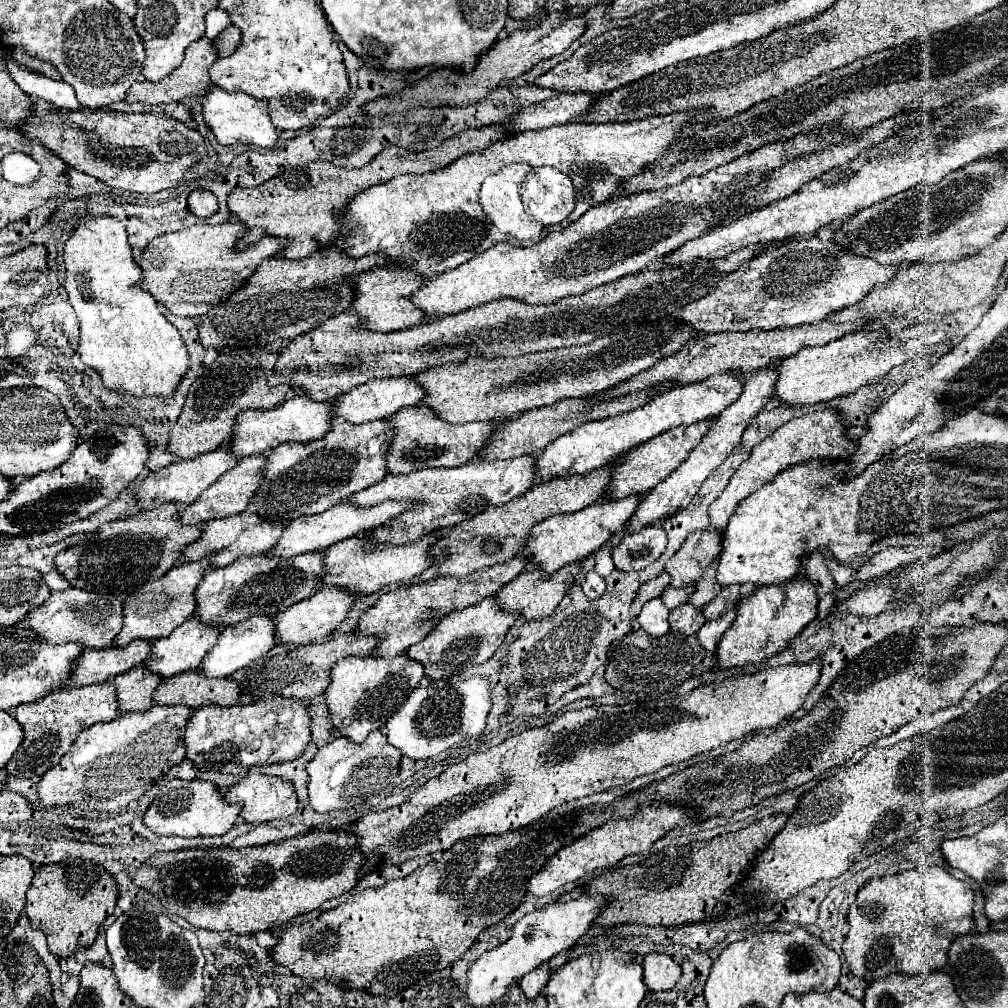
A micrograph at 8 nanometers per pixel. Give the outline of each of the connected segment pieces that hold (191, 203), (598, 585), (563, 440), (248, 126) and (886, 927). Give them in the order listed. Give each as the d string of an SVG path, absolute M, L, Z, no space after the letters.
M194 190L188 196L188 208L194 216L198 216L202 220L208 220L218 212L218 202L216 202L216 196L212 192Z
M588 572L586 580L582 584L582 592L586 594L586 598L598 600L598 596L604 594L604 578L598 576L596 572Z
M726 372L722 376L710 376L708 380L702 380L700 384L682 384L668 392L658 394L648 404L618 414L614 418L604 418L596 422L586 422L572 432L560 436L552 444L544 448L544 452L538 454L538 474L540 482L546 482L548 478L562 478L568 474L584 474L590 470L596 470L604 464L608 464L612 458L628 452L630 448L636 448L660 432L666 432L674 426L688 426L694 422L700 422L708 416L718 416L728 404L732 404L740 392L742 392L742 374L740 372Z
M212 88L206 96L202 110L204 110L206 124L216 134L220 144L226 144L226 146L230 146L230 144L254 144L260 148L272 148L278 140L278 130L270 122L266 104L268 104L266 100L256 100L256 98L242 94L242 92L230 94L222 88Z
M920 866L914 870L898 872L894 876L872 878L858 890L856 900L848 910L850 930L842 944L842 954L850 964L850 970L856 976L864 978L866 982L888 976L892 972L904 972L904 974L932 972L948 962L946 952L952 940L958 934L968 934L972 930L972 902L974 902L974 890L970 888L970 884L954 878L940 866Z

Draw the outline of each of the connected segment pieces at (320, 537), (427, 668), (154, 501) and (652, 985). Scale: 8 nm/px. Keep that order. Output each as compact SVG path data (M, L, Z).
M388 500L388 502L382 502L382 504L376 504L372 508L356 508L354 504L348 504L348 502L340 502L336 504L334 508L322 512L322 514L314 514L314 516L304 516L300 520L294 520L294 524L288 524L288 528L284 530L284 536L280 538L280 542L272 548L272 556L284 556L284 558L290 558L290 556L298 556L298 554L306 554L306 552L314 552L314 550L322 550L322 548L328 548L344 538L350 538L350 536L356 536L356 534L362 534L364 530L370 530L370 528L378 528L382 526L384 522L388 522L388 518L394 518L398 516L400 512L404 512L404 508L408 508L410 502L396 502L396 500Z
M488 596L472 608L462 608L460 612L450 612L448 616L444 616L444 620L440 620L440 624L424 640L408 648L408 656L424 664L424 672L428 678L450 678L462 668L486 662L504 642L504 636L516 622L516 618L516 612L504 612L504 608L496 604L496 596Z
M226 442L212 452L196 456L196 460L176 462L158 472L150 472L150 476L136 488L136 498L142 504L142 508L146 508L146 510L152 510L168 500L174 500L178 504L192 504L192 500L196 500L196 496L200 496L200 492L204 492L204 488L210 488L228 468L234 468L238 462L240 460L236 460L236 456L232 456L232 448L228 448L228 442Z
M652 952L644 958L644 982L650 990L670 990L678 982L682 968L668 954Z

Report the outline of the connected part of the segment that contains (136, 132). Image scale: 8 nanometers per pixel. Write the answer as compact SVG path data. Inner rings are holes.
M106 110L50 112L44 116L30 116L22 130L26 138L40 140L72 168L112 188L138 194L152 194L180 184L186 170L208 154L198 130L154 114L110 114Z

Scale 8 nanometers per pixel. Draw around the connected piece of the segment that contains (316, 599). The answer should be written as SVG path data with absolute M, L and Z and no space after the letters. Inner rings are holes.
M322 588L314 596L292 604L284 612L278 614L276 632L278 632L278 644L312 644L320 642L338 628L342 620L346 620L348 612L354 608L358 596L348 596L348 592L340 592L340 588Z

